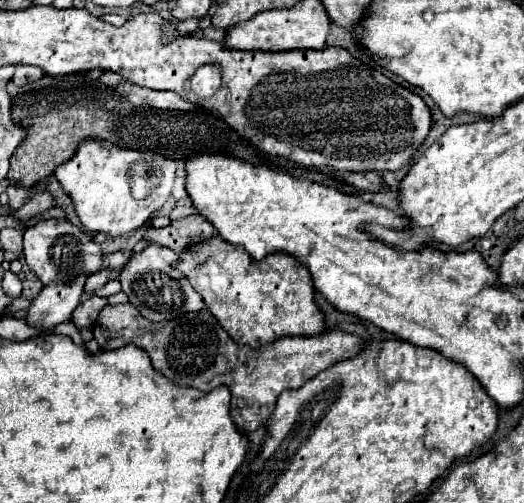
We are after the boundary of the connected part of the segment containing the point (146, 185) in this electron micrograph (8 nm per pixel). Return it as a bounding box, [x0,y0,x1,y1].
[57,140,175,236]

